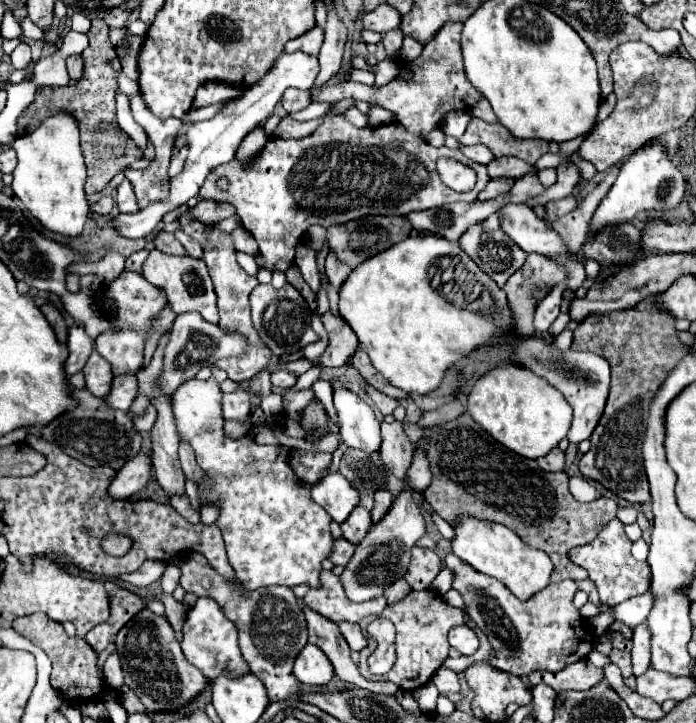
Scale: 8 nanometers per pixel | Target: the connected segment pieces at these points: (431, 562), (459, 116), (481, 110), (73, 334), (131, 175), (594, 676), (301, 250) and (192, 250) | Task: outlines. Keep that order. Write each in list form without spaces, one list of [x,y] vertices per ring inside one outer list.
[[[416,546],[412,550],[412,562],[408,566],[408,572],[404,574],[404,580],[410,584],[412,590],[426,590],[440,572],[440,568],[442,558],[436,552]]]
[[[460,110],[460,112],[450,112],[447,114],[442,122],[442,130],[446,136],[452,136],[452,138],[460,138],[464,132],[466,132],[466,126],[468,122],[472,120],[470,112],[468,110]]]
[[[480,98],[480,102],[478,102],[470,112],[472,112],[472,116],[482,118],[482,120],[488,122],[488,124],[496,124],[496,122],[498,122],[498,118],[494,116],[494,110],[490,108],[490,104],[486,104],[484,98]]]
[[[72,324],[72,328],[68,330],[68,352],[70,354],[64,362],[66,376],[72,376],[72,374],[80,372],[92,350],[94,350],[94,340],[90,340],[86,336],[86,332],[80,324]]]
[[[156,154],[156,158],[150,162],[146,170],[124,170],[126,178],[134,186],[136,200],[140,208],[146,208],[152,202],[168,200],[170,190],[170,178],[168,178],[168,162],[170,154]]]
[[[578,660],[574,664],[568,664],[566,668],[558,672],[532,672],[528,676],[530,684],[548,684],[556,692],[564,690],[588,690],[602,682],[604,674],[600,668],[596,668],[590,660]]]
[[[298,244],[296,246],[296,258],[294,258],[294,264],[298,264],[304,280],[308,282],[308,286],[318,292],[320,290],[320,272],[318,272],[318,266],[316,266],[316,252],[308,246],[308,244]]]
[[[176,230],[174,236],[180,240],[180,244],[186,248],[186,254],[192,258],[202,258],[202,246],[196,240],[190,240],[190,236],[186,236],[182,230]]]

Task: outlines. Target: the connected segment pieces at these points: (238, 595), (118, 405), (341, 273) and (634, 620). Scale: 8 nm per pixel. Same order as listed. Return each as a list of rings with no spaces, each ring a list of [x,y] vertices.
[[[196,552],[184,558],[180,570],[182,570],[180,586],[186,592],[194,592],[196,596],[206,596],[216,600],[224,616],[234,622],[240,634],[240,652],[248,662],[250,672],[254,672],[264,682],[268,690],[268,698],[272,702],[296,700],[296,694],[300,692],[298,688],[300,684],[292,672],[292,664],[298,652],[306,646],[308,632],[306,632],[304,612],[292,588],[274,586],[274,588],[258,588],[256,592],[248,592],[238,582],[230,584],[230,580],[222,580],[222,576],[218,576],[218,572],[214,572],[214,568],[206,564],[206,558]]]
[[[126,374],[126,376],[114,376],[110,392],[104,398],[104,402],[110,404],[110,408],[128,412],[134,398],[136,398],[136,376]]]
[[[330,250],[328,252],[328,256],[326,256],[326,276],[328,276],[328,280],[330,280],[330,284],[334,286],[334,288],[340,288],[340,284],[342,284],[342,280],[346,280],[348,278],[348,274],[350,274],[350,266],[346,264],[346,262],[342,262],[342,260],[338,260],[338,256],[336,256],[336,252],[334,250]]]
[[[646,592],[642,596],[630,598],[630,600],[622,602],[622,604],[618,604],[618,606],[614,606],[612,612],[614,612],[614,618],[618,622],[624,622],[626,626],[636,628],[638,624],[642,624],[646,620],[650,608],[652,608],[652,594]]]

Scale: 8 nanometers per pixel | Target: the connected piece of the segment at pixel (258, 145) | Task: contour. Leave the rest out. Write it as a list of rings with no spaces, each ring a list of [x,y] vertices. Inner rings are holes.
[[[262,126],[254,128],[254,132],[248,132],[246,140],[242,140],[242,144],[238,146],[236,158],[238,158],[240,162],[246,162],[246,160],[254,158],[254,156],[262,150],[262,144],[266,144],[266,140],[268,140],[268,136],[264,134]]]

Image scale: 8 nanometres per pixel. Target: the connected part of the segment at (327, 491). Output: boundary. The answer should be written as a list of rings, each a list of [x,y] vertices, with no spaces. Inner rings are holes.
[[[334,472],[312,484],[312,500],[320,504],[332,516],[332,520],[340,524],[358,506],[358,492],[344,476]]]

